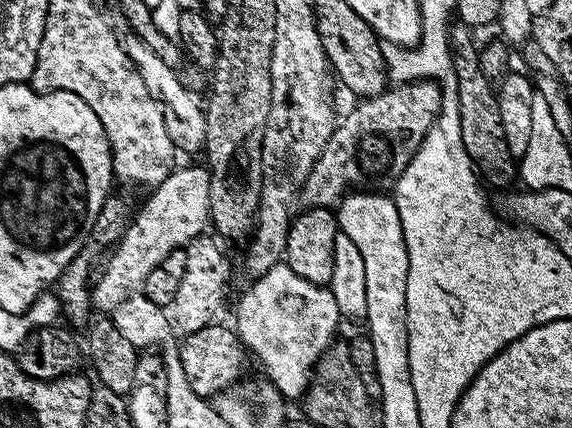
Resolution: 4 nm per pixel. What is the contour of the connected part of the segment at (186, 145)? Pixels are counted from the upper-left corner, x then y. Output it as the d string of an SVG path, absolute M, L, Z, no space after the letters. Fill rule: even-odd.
M133 33L122 39L122 48L134 62L134 67L144 80L148 93L152 93L152 101L156 101L162 107L164 129L168 129L168 137L172 137L175 148L179 152L201 152L206 146L206 113L203 104L198 104L197 97L190 92L193 90L182 82L175 68L164 65L164 61L160 61L160 57L156 57L156 53L152 53L152 49L148 49L148 45L144 45L144 41L137 39Z

